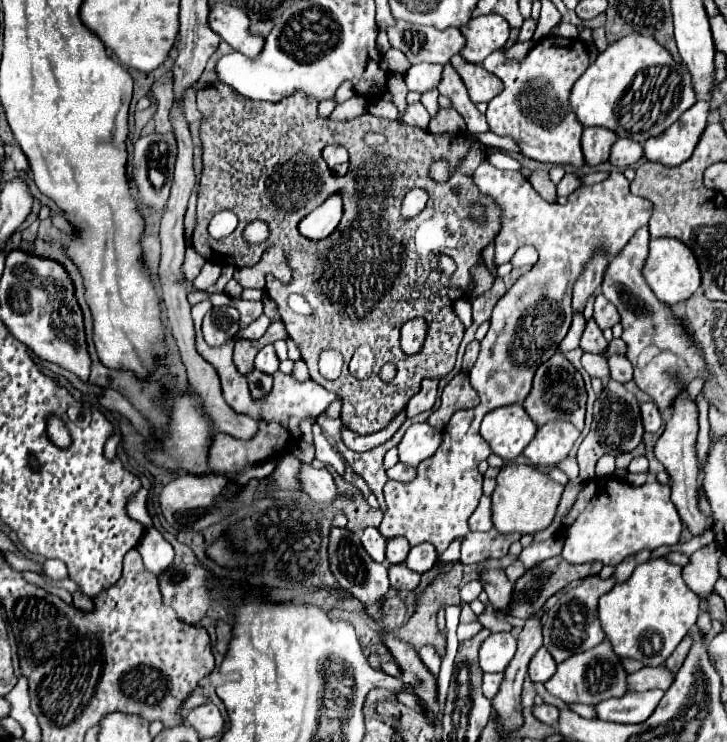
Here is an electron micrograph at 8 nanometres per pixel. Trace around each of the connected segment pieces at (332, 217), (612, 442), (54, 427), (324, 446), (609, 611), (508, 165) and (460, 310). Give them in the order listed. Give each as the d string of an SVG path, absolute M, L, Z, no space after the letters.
M333 193L323 205L313 209L299 223L299 233L309 239L323 239L337 227L337 223L341 221L341 215L343 215L341 193Z
M607 381L603 393L595 401L595 419L591 425L591 431L583 439L577 457L601 457L605 453L619 455L625 451L633 451L643 435L641 415L639 415L639 403L633 393L629 393L621 383Z
M49 419L47 427L49 427L49 439L51 439L57 447L69 447L71 439L69 439L69 431L65 429L63 421L59 421L59 419Z
M317 422L314 423L312 432L315 444L315 458L325 464L331 464L336 472L343 476L345 473L344 464L339 462L342 461L339 454L333 449L332 445L323 435Z
M661 557L641 563L625 583L615 585L609 593L605 593L599 599L601 629L605 637L611 641L613 651L619 657L637 659L649 667L657 667L665 663L665 659L673 653L673 649L681 643L681 639L691 631L691 627L697 621L697 615L699 615L699 597L685 585L681 577L681 567L667 563Z
M491 153L491 155L487 155L487 157L485 157L485 161L487 161L487 163L491 163L493 167L497 167L497 169L511 169L511 171L519 171L519 167L521 167L517 159L509 157L509 155L505 155L505 153Z
M455 299L455 303L453 303L453 309L455 309L455 313L459 315L459 319L463 321L463 325L465 327L469 327L471 325L471 303L467 301L467 299Z

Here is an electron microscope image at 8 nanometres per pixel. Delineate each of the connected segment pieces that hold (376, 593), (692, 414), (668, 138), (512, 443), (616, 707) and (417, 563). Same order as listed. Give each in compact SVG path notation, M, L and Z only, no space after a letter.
M331 527L331 535L329 535L329 567L333 577L337 579L339 587L347 589L355 599L367 603L367 611L371 617L379 619L381 611L379 611L379 603L385 601L387 591L389 591L389 579L387 579L387 567L375 563L367 551L361 545L361 539L349 531L349 529L341 529L341 527Z
M687 393L679 395L675 401L675 413L667 421L663 435L655 443L655 457L665 465L671 477L671 499L681 515L681 519L689 525L693 535L701 535L705 527L705 515L697 507L697 489L699 489L699 467L695 457L695 439L697 439L697 405L687 397Z
M699 99L689 111L669 127L669 131L663 131L657 135L657 139L647 139L643 143L645 159L657 161L661 165L681 165L687 161L707 125L707 113L709 113L709 101Z
M507 405L493 409L483 417L481 435L491 445L491 451L503 461L517 459L527 443L535 437L535 423L525 413L523 405Z
M651 689L645 693L633 693L629 691L627 695L619 699L607 699L595 707L597 717L603 721L615 721L615 723L643 723L657 707L661 701L663 691L661 689Z
M421 543L421 545L415 545L409 551L405 563L409 565L409 569L413 569L417 573L425 573L425 571L429 571L433 567L435 559L437 559L435 547L431 543Z

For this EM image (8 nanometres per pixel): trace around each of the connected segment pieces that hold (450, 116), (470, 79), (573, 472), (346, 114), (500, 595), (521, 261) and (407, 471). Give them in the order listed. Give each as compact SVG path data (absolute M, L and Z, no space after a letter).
M439 109L439 115L431 119L429 123L429 131L445 135L445 133L453 133L453 131L467 131L465 119L453 109Z
M455 55L451 59L451 65L457 69L457 73L461 75L463 83L467 85L469 97L473 103L489 103L495 95L501 93L503 83L499 83L499 79L491 73L487 73L481 65L473 65L467 63L461 55Z
M567 457L567 459L561 461L557 467L569 477L569 481L573 481L573 479L579 477L579 465L577 465L577 459L573 459L573 457Z
M353 95L351 99L347 99L345 103L337 105L333 109L333 113L329 115L329 119L339 119L339 121L351 121L357 119L357 115L367 111L367 101L361 95Z
M491 569L489 573L481 575L485 593L489 595L489 603L497 609L497 611L507 611L509 607L509 599L513 595L513 583L507 579L505 571L495 571Z
M527 245L527 247L521 247L521 249L513 255L511 265L513 265L513 267L523 267L523 265L533 265L535 261L537 261L537 251Z
M397 463L395 467L387 469L387 477L393 479L393 481L401 481L401 483L407 483L407 481L413 481L417 475L417 469L413 467L407 467L403 463Z

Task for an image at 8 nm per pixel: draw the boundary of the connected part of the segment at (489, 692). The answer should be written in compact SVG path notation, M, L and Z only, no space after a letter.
M483 673L483 695L487 699L493 699L493 695L497 695L503 677L503 673Z

